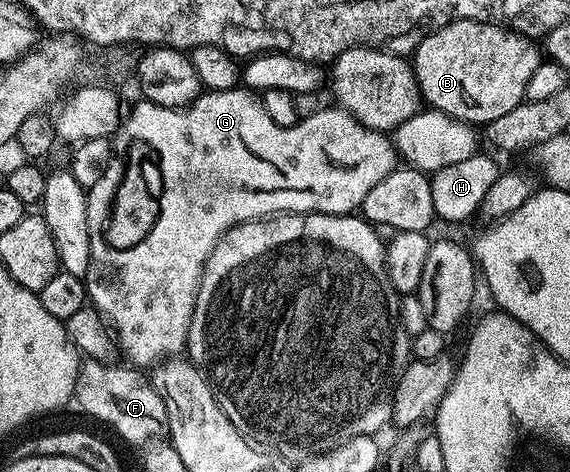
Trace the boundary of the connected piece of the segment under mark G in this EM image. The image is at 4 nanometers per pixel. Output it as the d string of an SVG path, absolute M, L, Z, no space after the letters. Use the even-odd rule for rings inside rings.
M235 87L228 91L203 92L192 105L185 109L165 109L145 99L139 100L139 102L139 105L131 113L129 110L123 126L115 133L114 146L119 154L123 153L124 143L132 143L132 133L136 133L138 137L146 137L146 141L154 141L154 145L158 145L158 153L162 153L162 169L166 173L166 201L162 201L162 221L158 221L158 229L154 229L154 233L150 233L150 237L146 237L146 245L138 245L138 249L134 249L134 253L108 253L106 251L106 247L108 247L106 234L94 237L91 248L92 259L89 260L89 270L84 278L86 292L93 308L104 314L109 324L116 330L121 348L122 345L126 348L127 355L132 359L131 364L136 367L153 366L156 359L165 355L177 354L185 346L194 310L194 300L200 293L202 268L205 267L214 245L227 229L232 229L235 225L242 225L245 221L257 221L284 213L353 214L361 206L364 195L368 195L368 191L372 191L372 187L376 187L376 183L380 183L380 179L384 179L400 165L399 150L385 132L369 129L357 117L352 116L341 107L333 107L334 109L322 107L319 108L316 115L303 117L292 127L279 127L276 123L272 123L268 111L264 111L261 96L245 87Z

